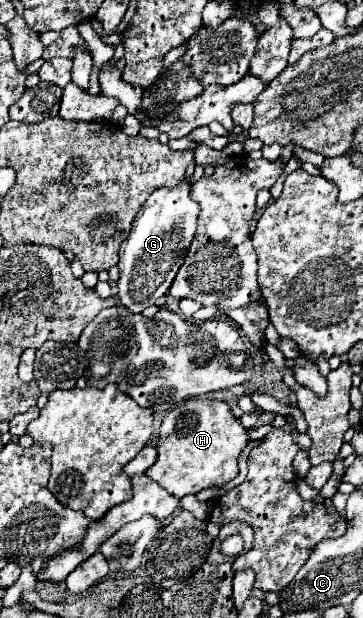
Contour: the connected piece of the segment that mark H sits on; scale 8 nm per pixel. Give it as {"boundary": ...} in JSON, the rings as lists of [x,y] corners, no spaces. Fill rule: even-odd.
{"boundary":[[[189,399],[171,409],[159,429],[157,461],[145,471],[167,493],[177,499],[199,493],[207,487],[219,487],[239,475],[237,459],[247,447],[249,437],[239,419],[233,417],[227,403],[209,399]]]}

